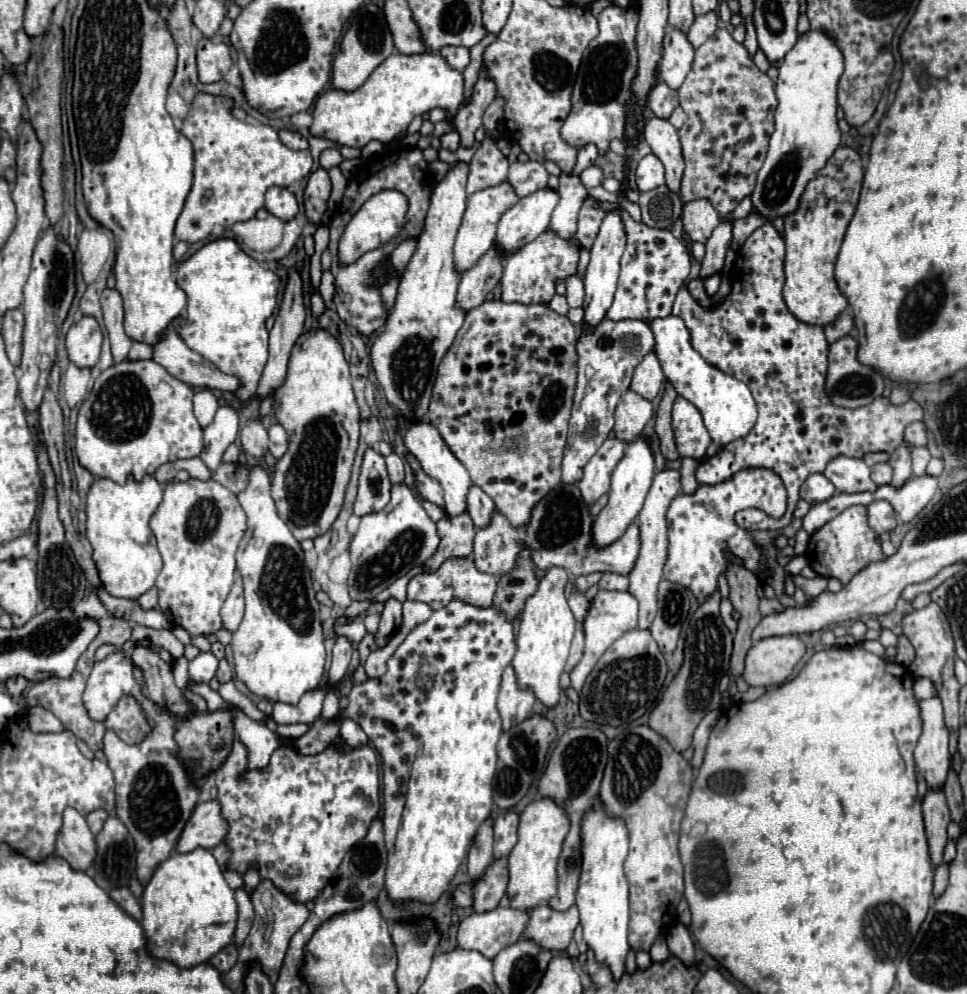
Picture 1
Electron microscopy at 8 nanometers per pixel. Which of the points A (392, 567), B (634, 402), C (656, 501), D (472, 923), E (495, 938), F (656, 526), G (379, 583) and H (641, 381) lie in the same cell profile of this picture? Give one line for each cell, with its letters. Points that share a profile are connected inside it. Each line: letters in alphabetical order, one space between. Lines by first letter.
A G
B
C F
D E
H

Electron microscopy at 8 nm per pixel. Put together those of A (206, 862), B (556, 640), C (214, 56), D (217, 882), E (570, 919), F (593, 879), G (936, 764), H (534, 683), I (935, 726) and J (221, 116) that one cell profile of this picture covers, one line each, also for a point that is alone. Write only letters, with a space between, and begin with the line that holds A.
A D
B H
C
E
F
G I
J

